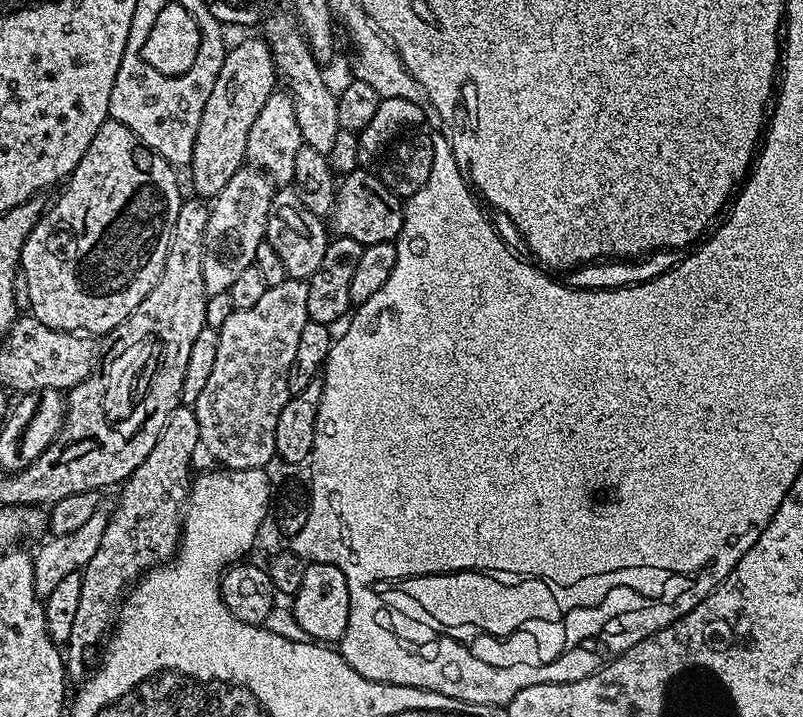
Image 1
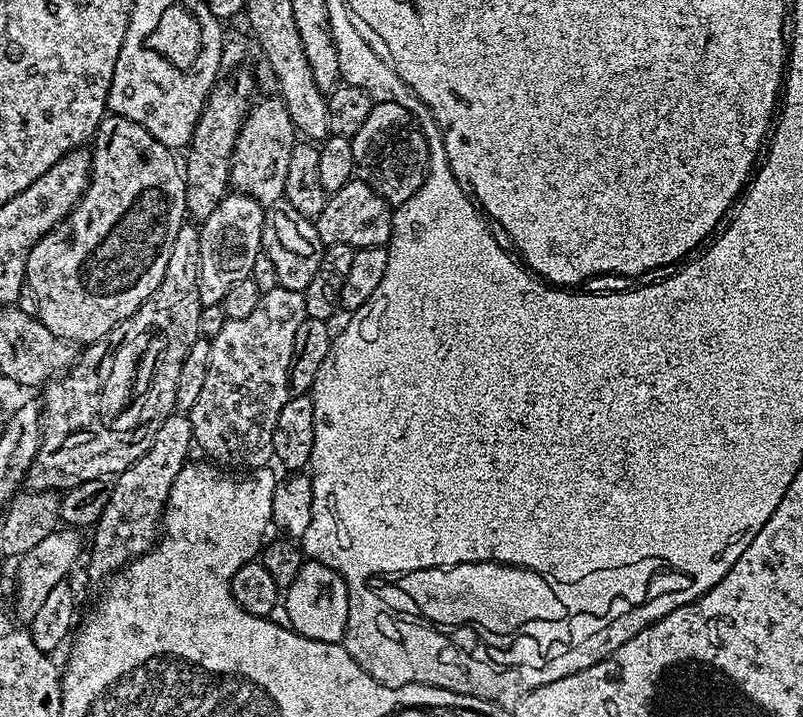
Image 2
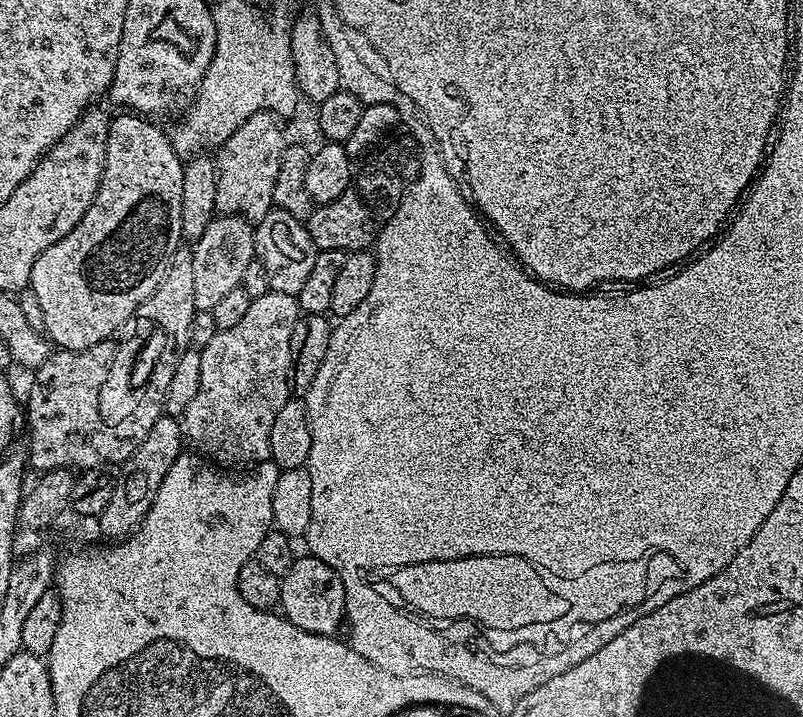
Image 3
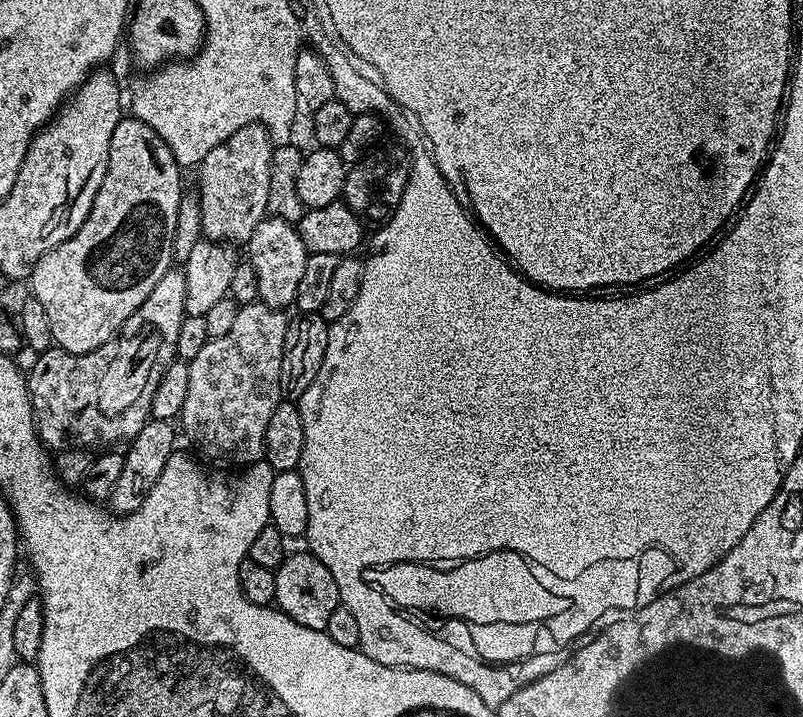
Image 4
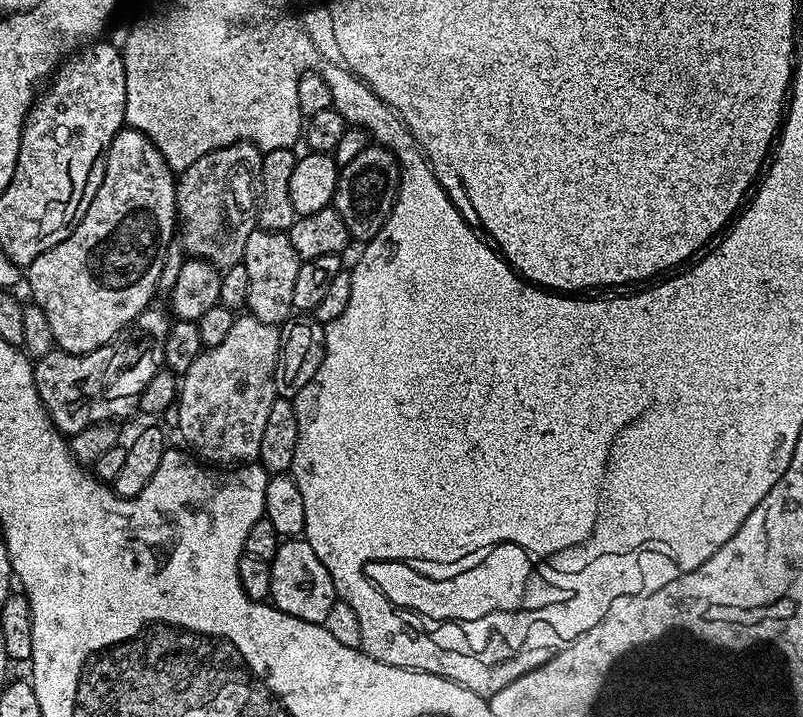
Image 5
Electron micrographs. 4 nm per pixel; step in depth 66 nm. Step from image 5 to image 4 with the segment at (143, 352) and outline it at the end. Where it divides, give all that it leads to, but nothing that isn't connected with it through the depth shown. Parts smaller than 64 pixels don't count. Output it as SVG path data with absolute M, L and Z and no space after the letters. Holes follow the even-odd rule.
M173 266L166 274L162 274L162 278L158 278L158 286L150 290L146 302L142 302L142 306L138 306L138 310L130 314L122 334L113 336L111 340L86 354L74 354L55 346L39 353L32 369L27 369L26 379L33 413L40 418L56 416L56 424L39 425L38 431L44 447L49 450L96 450L101 446L119 445L116 444L119 440L131 441L151 417L150 402L162 374L172 365L172 361L177 359L178 330L184 321L185 310L186 278L179 267Z

